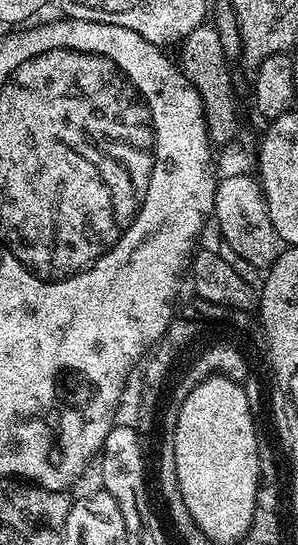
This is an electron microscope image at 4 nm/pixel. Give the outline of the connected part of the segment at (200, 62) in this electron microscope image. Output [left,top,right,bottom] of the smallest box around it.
[178,22,240,146]

